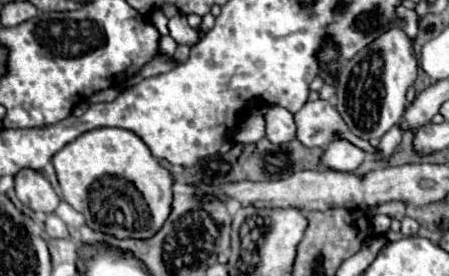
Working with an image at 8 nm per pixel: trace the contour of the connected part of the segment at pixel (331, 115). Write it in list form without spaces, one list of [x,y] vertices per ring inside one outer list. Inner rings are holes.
[[[325,100],[307,102],[295,114],[295,124],[297,124],[297,140],[303,142],[305,146],[321,146],[323,148],[335,138],[335,132],[339,132],[343,138],[347,138],[355,146],[373,154],[373,146],[367,140],[361,140],[361,138],[353,136],[347,130],[341,116],[337,114],[335,106],[325,102]]]

